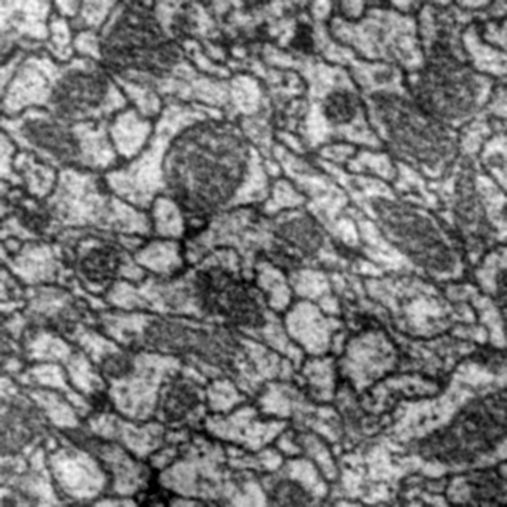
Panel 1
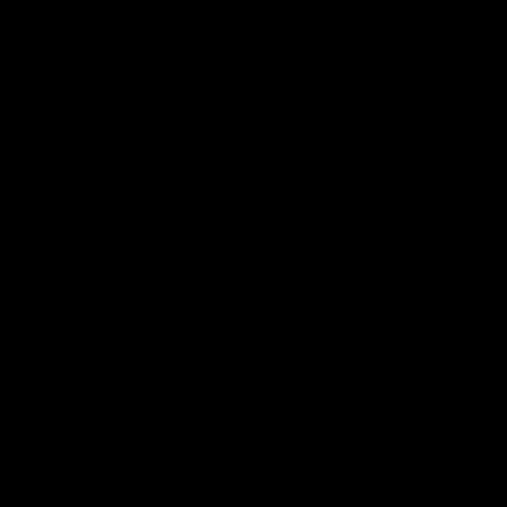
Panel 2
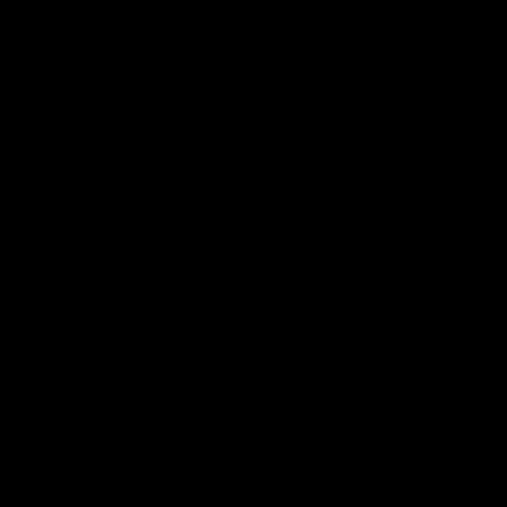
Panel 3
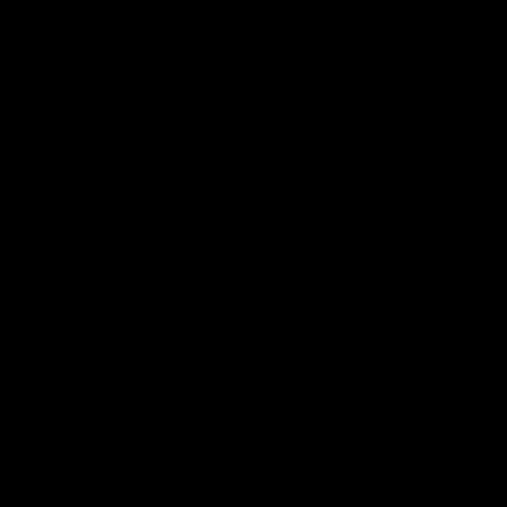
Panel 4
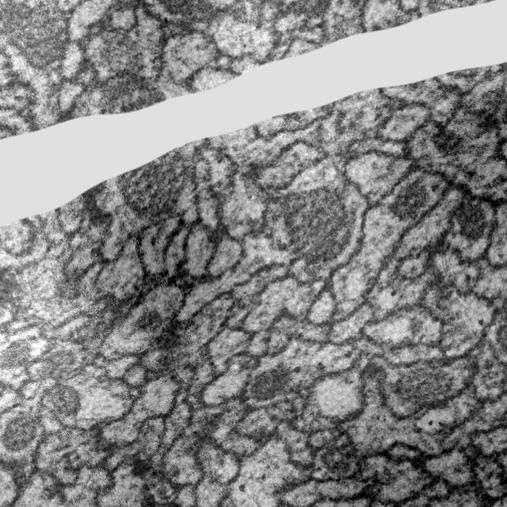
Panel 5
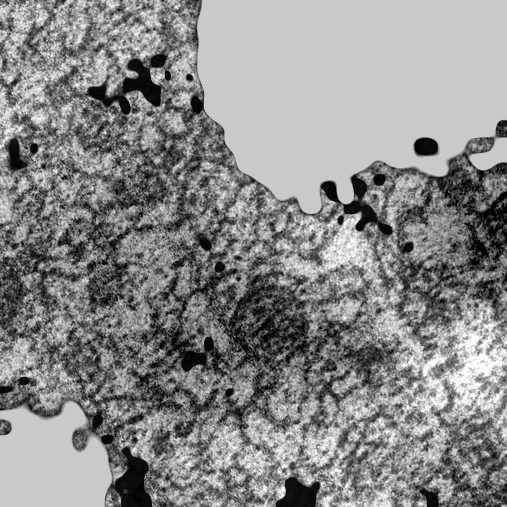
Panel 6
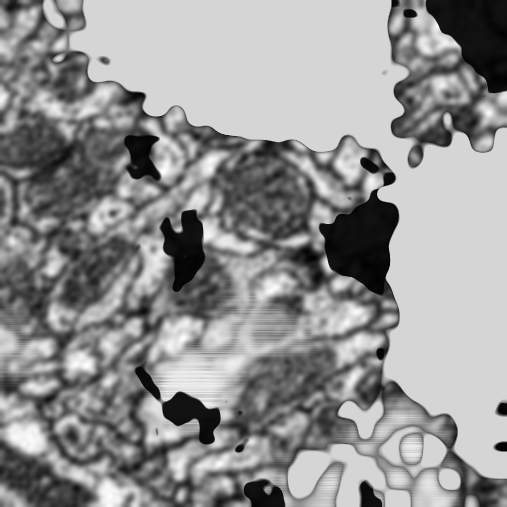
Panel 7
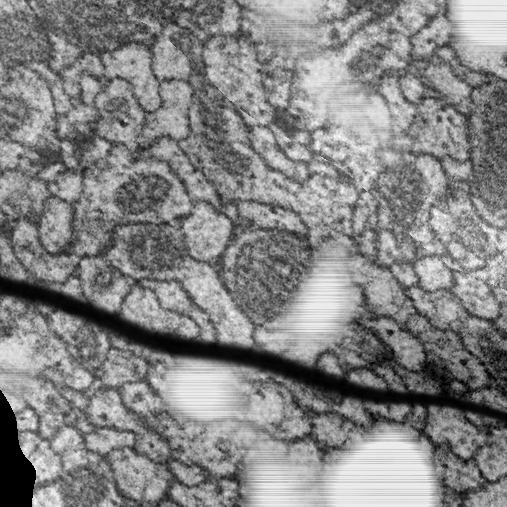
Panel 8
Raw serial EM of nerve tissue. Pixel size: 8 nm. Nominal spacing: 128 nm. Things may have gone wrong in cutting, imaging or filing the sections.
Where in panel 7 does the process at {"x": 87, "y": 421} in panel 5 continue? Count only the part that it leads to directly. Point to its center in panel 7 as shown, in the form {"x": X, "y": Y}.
{"x": 84, "y": 359}

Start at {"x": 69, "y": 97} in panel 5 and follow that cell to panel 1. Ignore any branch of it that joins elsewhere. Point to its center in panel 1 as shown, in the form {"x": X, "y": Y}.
{"x": 410, "y": 136}

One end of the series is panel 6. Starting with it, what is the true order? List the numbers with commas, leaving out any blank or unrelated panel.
6, 7, 1, 8, 5

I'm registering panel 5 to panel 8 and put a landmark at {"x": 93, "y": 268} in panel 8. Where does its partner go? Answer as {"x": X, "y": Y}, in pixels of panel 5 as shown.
{"x": 482, "y": 202}

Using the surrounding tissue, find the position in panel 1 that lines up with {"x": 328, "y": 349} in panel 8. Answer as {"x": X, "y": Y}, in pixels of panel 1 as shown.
{"x": 260, "y": 238}

